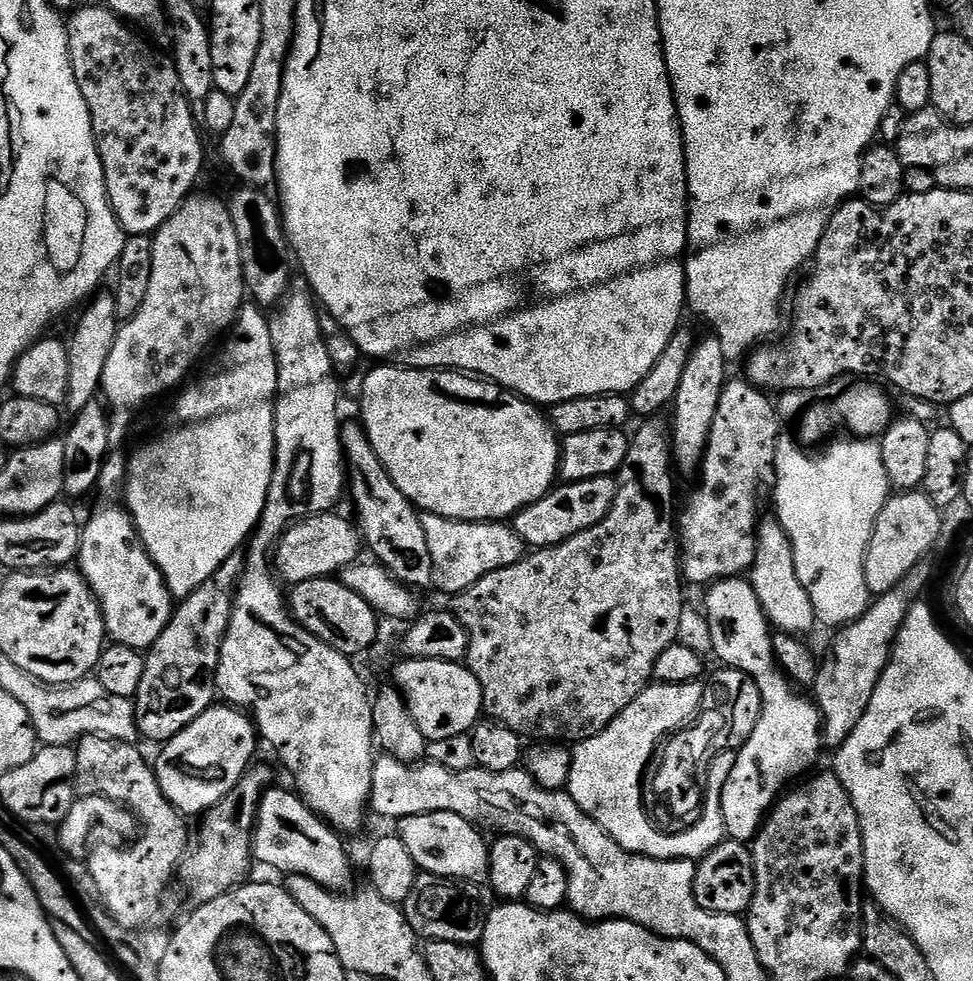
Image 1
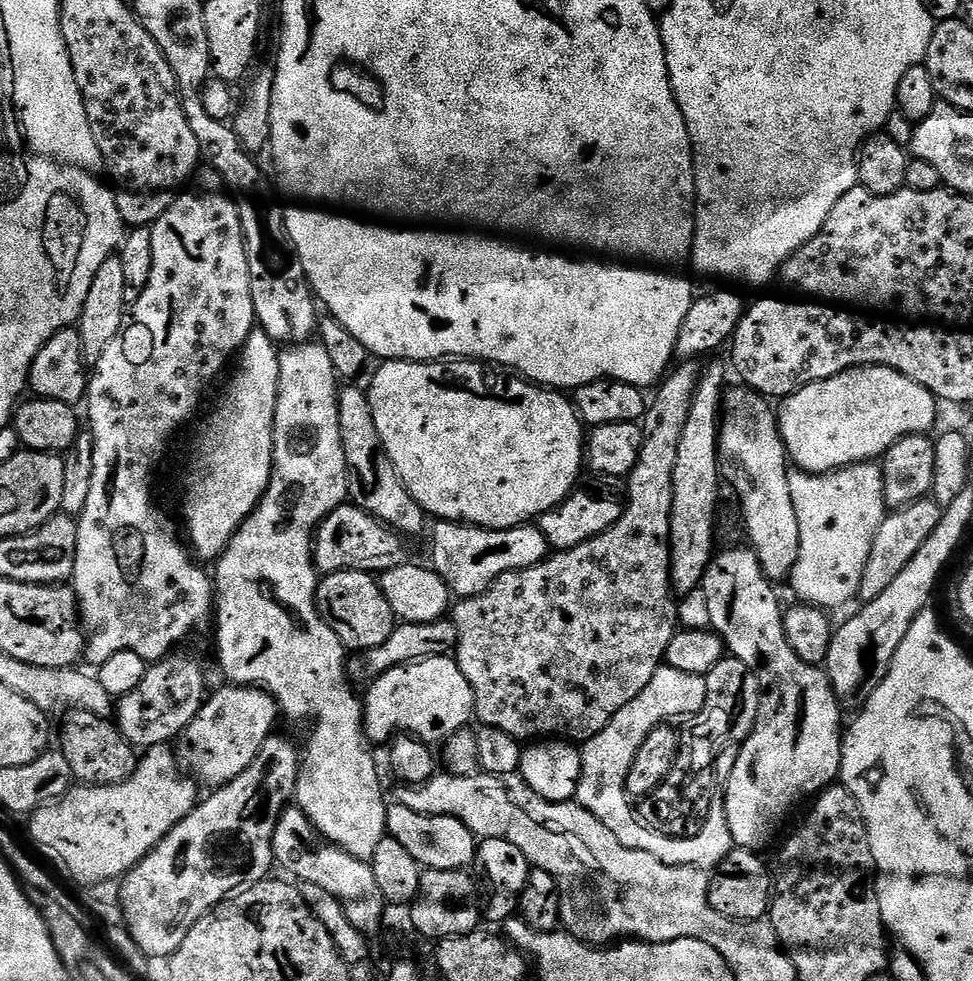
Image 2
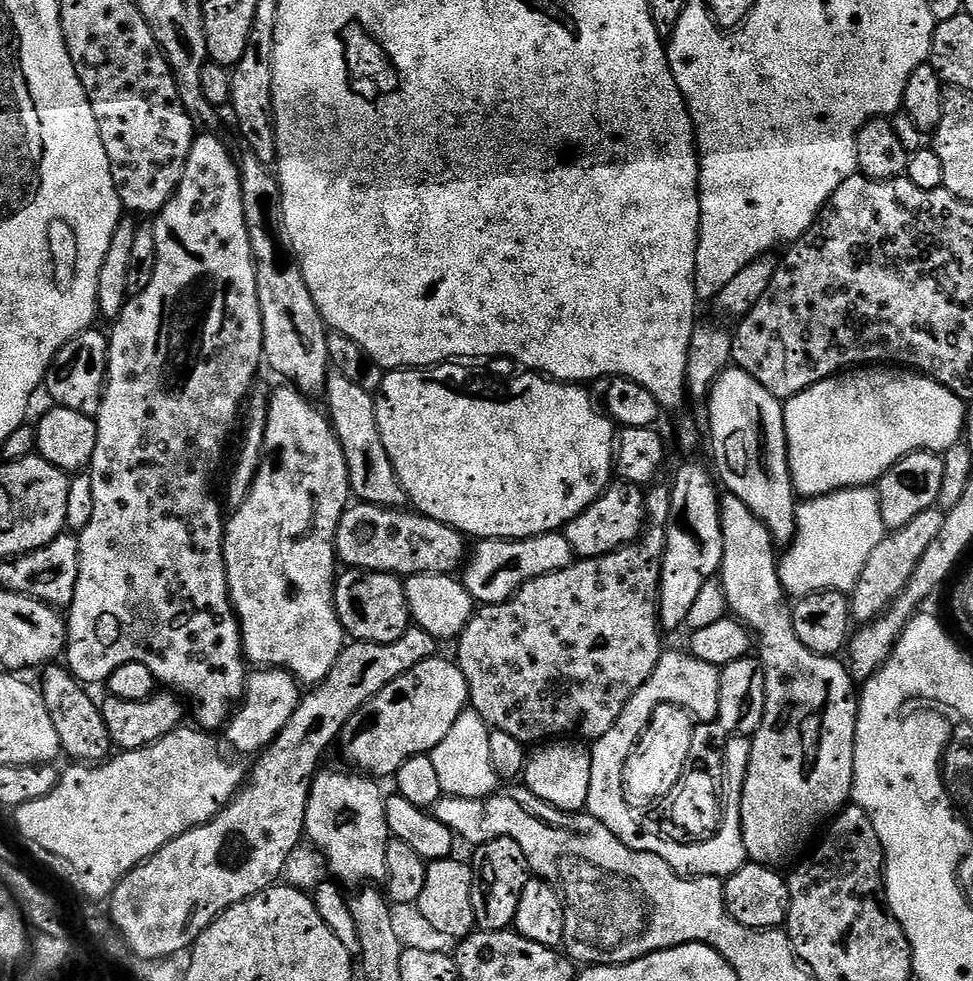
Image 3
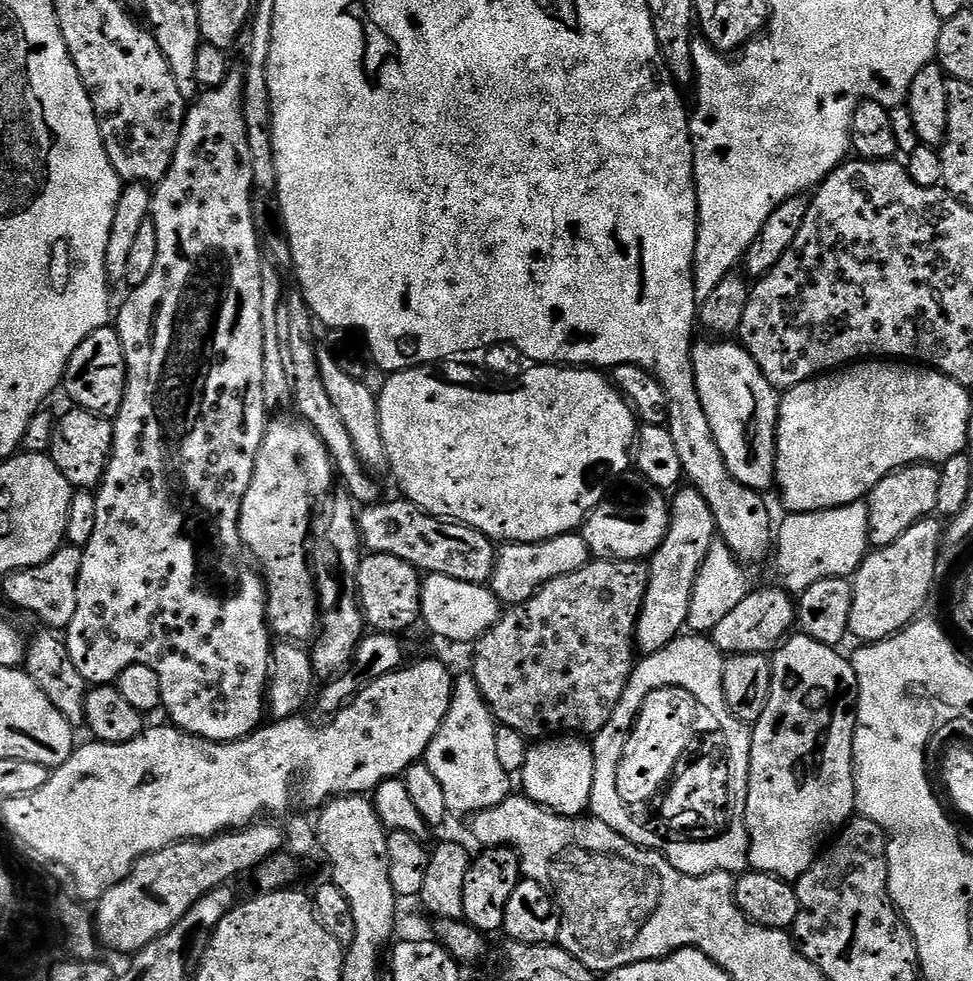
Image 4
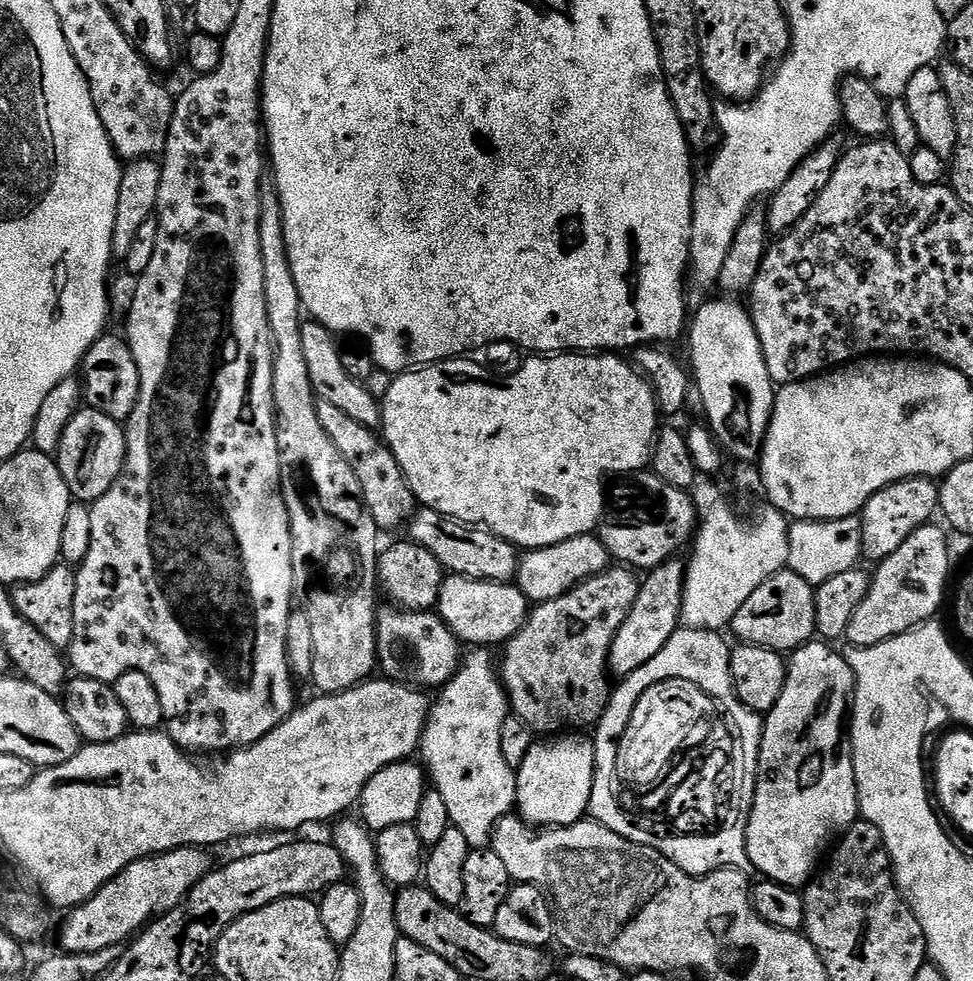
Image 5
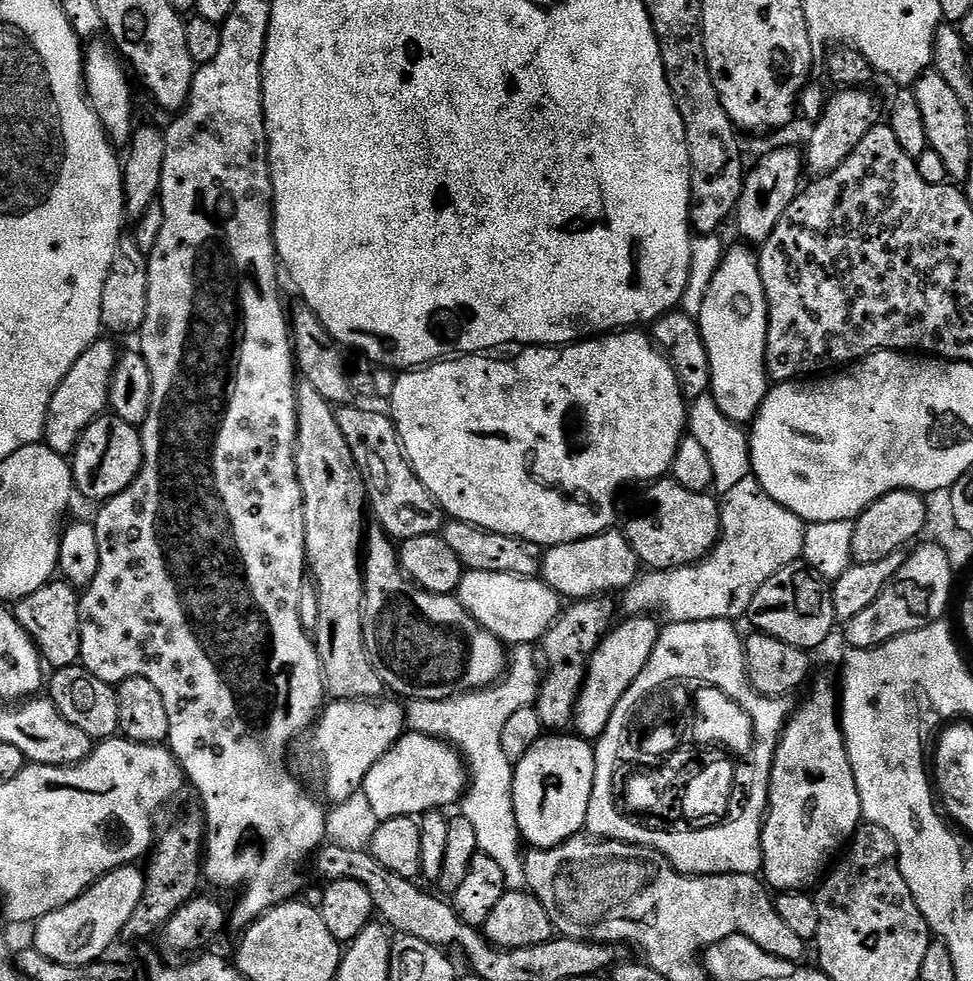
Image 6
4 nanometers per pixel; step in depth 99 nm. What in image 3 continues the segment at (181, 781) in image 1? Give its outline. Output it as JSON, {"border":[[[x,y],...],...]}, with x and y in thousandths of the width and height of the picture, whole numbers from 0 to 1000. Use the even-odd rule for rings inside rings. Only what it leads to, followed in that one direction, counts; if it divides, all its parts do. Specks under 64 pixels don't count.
{"border":[[[268,681],[254,690],[251,699],[251,713],[247,715],[232,739],[234,758],[243,767],[270,768],[271,764],[298,736],[298,728],[306,724],[310,708],[309,698],[303,689],[290,681]]]}

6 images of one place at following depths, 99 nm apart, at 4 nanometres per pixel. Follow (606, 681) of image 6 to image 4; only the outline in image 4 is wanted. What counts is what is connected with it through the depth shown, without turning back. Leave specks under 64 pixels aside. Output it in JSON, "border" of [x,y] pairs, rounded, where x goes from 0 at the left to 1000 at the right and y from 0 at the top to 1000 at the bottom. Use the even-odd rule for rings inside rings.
{"border":[[[714,495],[700,496],[690,507],[689,517],[687,543],[678,559],[668,568],[666,600],[654,635],[653,657],[662,669],[680,663],[704,643],[717,581],[721,581],[721,573],[726,573],[730,557],[738,550],[734,524],[730,524],[726,508],[721,508]]]}

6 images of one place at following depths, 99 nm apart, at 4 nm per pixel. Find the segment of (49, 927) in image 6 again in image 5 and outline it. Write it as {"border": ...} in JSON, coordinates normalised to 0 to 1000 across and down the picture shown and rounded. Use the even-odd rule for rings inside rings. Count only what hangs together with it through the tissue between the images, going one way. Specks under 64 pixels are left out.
{"border":[[[201,862],[181,864],[178,869],[151,873],[138,878],[134,883],[129,883],[129,887],[125,887],[116,897],[109,899],[109,903],[105,903],[105,907],[101,907],[101,911],[97,911],[87,922],[82,922],[67,933],[70,935],[66,940],[64,938],[64,945],[60,950],[62,966],[67,971],[92,973],[107,968],[111,964],[135,959],[157,936],[163,936],[170,930],[179,928],[185,923],[193,912],[193,908],[215,889],[216,880],[214,881],[213,875],[206,869],[209,867]]]}

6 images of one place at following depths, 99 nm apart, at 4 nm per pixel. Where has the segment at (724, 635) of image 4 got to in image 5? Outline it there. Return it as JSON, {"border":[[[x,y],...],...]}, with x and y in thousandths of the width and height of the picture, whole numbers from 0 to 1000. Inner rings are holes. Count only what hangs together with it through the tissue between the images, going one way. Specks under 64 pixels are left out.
{"border":[[[813,581],[795,585],[787,589],[787,593],[767,610],[767,614],[763,614],[763,622],[754,626],[750,640],[756,643],[757,653],[813,667],[840,647],[839,599],[828,593],[826,587]]]}

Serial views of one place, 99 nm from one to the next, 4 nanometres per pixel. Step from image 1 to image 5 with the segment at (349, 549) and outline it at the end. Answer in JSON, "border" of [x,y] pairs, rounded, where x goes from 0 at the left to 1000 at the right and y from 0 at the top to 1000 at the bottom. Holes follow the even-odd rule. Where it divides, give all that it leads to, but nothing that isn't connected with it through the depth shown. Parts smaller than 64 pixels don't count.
{"border":[[[433,517],[418,535],[417,542],[424,552],[442,561],[442,565],[450,569],[457,584],[467,587],[520,595],[529,592],[534,580],[536,563],[530,556],[509,546],[496,536],[476,534],[473,530],[465,530],[460,526],[450,524],[445,518]]]}

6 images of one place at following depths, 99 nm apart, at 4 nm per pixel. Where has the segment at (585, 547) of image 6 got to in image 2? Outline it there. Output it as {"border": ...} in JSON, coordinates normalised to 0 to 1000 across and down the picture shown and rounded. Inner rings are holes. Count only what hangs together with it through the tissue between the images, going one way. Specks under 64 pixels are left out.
{"border":[[[452,532],[444,542],[443,578],[469,610],[493,608],[516,585],[539,583],[563,570],[565,556],[554,536],[491,538],[472,532]]]}

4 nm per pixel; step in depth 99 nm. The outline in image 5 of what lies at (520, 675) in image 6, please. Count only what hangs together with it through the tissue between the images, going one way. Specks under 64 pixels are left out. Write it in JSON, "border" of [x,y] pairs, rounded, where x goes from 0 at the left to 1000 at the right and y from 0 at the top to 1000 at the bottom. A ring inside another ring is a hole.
{"border":[[[489,663],[485,670],[474,676],[468,689],[451,702],[450,709],[456,715],[452,722],[441,721],[440,735],[436,738],[436,747],[432,753],[431,770],[436,770],[434,779],[442,788],[446,805],[454,809],[458,818],[458,826],[464,843],[475,846],[479,850],[482,865],[501,864],[506,855],[507,847],[517,832],[523,831],[530,824],[530,787],[516,773],[516,740],[518,734],[510,722],[497,722],[493,714],[515,714],[520,709],[518,695],[514,691],[511,678],[501,669],[501,664]],[[473,714],[481,714],[477,722],[473,722]],[[444,786],[444,787],[443,787]]]}

